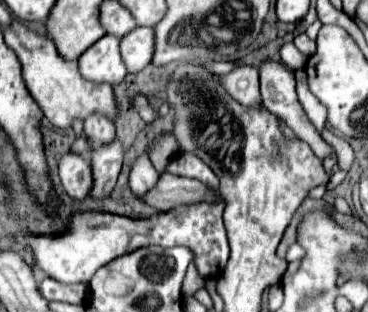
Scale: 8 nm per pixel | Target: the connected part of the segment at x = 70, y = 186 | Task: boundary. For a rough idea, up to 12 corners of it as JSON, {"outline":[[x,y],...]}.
{"outline":[[76,154],[60,160],[64,192],[82,200],[92,188],[90,160]]}

